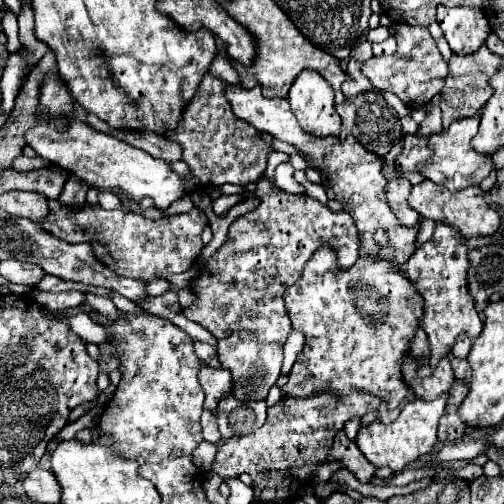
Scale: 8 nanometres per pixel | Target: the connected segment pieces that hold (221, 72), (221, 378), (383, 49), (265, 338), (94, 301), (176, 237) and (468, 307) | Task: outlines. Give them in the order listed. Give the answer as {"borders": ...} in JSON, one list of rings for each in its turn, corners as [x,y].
{"borders":[[[[218,55],[210,67],[212,67],[212,69],[210,69],[210,75],[222,77],[222,79],[224,79],[226,83],[230,83],[230,85],[240,85],[240,77],[238,77],[236,69],[234,69],[232,63],[230,63],[228,59],[224,59],[222,55]]],[[[204,365],[198,377],[206,393],[204,409],[214,413],[214,409],[218,409],[218,401],[222,401],[222,397],[226,397],[226,393],[230,393],[232,389],[232,375],[226,369],[212,369]]],[[[388,37],[386,41],[374,43],[372,47],[374,47],[374,55],[392,55],[396,51],[396,39]]],[[[262,177],[258,179],[256,197],[260,199],[260,205],[238,217],[228,231],[228,241],[210,257],[210,261],[202,267],[200,275],[190,281],[190,291],[196,295],[196,301],[182,309],[184,317],[202,325],[206,331],[210,331],[216,339],[224,339],[230,333],[236,331],[252,331],[258,335],[258,341],[262,343],[278,343],[284,345],[292,325],[290,317],[284,305],[284,293],[286,289],[296,283],[296,279],[302,273],[302,267],[306,261],[314,255],[314,251],[320,245],[330,245],[336,251],[338,267],[350,269],[358,259],[358,247],[360,247],[360,235],[352,221],[352,217],[346,211],[330,211],[320,201],[308,197],[308,195],[292,195],[282,189],[274,189],[272,183]]],[[[84,293],[84,295],[86,295],[86,303],[88,303],[92,309],[96,309],[96,311],[100,311],[100,313],[112,317],[112,319],[118,317],[118,309],[114,307],[112,299],[108,299],[108,297],[98,297],[98,295],[92,295],[92,293]]],[[[50,201],[50,215],[40,225],[56,235],[58,239],[70,243],[90,243],[94,255],[120,277],[132,277],[142,281],[152,281],[170,273],[182,273],[200,255],[204,243],[200,233],[208,223],[206,215],[200,209],[190,209],[188,213],[164,217],[164,219],[146,219],[138,213],[124,211],[104,211],[100,205],[84,205],[80,211],[70,211],[62,207],[60,201]]],[[[436,225],[432,241],[426,241],[404,267],[406,277],[414,285],[414,289],[422,295],[424,319],[420,321],[422,329],[428,333],[432,343],[430,365],[436,367],[442,357],[452,351],[456,337],[466,333],[470,339],[476,339],[482,331],[482,321],[474,309],[474,301],[466,287],[466,271],[468,271],[468,247],[460,243],[460,233],[450,225]]]]}

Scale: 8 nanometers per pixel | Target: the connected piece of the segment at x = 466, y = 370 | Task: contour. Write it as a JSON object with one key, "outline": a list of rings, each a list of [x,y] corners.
{"outline":[[[452,359],[452,369],[456,373],[456,379],[466,379],[468,381],[470,375],[472,375],[472,369],[470,369],[466,359]]]}

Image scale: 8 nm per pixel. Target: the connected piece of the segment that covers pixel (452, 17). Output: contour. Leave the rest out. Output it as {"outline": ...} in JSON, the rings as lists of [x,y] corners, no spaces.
{"outline":[[[438,7],[438,23],[444,37],[456,55],[470,55],[478,51],[490,35],[486,15],[472,7]]]}

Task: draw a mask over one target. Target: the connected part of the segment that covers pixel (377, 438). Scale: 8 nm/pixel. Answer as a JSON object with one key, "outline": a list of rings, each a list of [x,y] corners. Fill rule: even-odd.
{"outline":[[[448,393],[436,397],[434,401],[414,399],[404,405],[404,409],[400,411],[400,417],[394,423],[382,425],[380,421],[374,421],[368,427],[360,427],[356,437],[358,449],[374,467],[390,467],[394,473],[400,473],[406,465],[414,463],[422,455],[428,455],[432,447],[438,443],[436,431],[438,431],[438,421],[444,415],[446,399],[448,399]]]}

